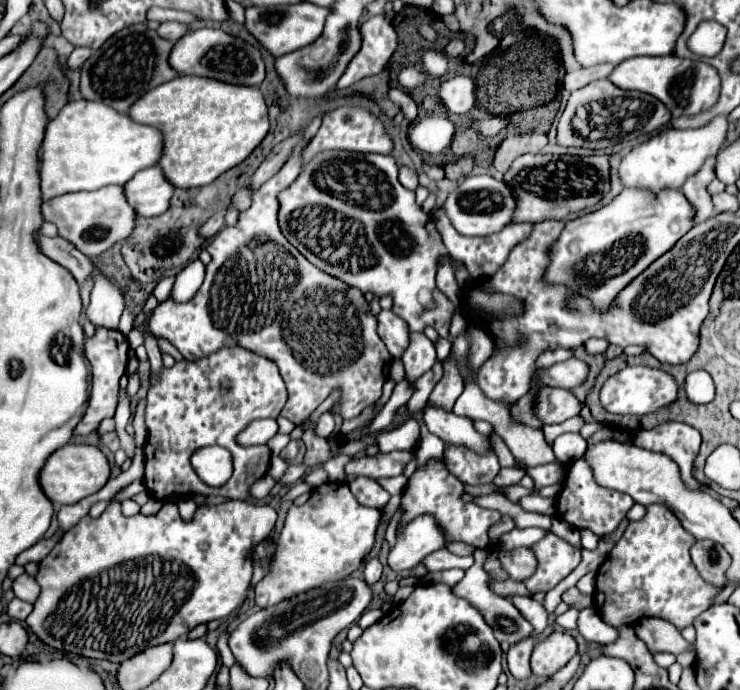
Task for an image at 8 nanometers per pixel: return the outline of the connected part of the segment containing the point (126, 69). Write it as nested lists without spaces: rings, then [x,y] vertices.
[[[146,23],[124,27],[120,33],[112,35],[100,49],[96,49],[82,65],[80,91],[88,101],[100,101],[116,109],[118,113],[128,113],[128,109],[146,91],[178,77],[178,73],[168,65],[170,51],[172,43],[164,41],[156,31],[150,31]]]

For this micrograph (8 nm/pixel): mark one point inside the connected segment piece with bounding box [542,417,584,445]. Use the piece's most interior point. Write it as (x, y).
(551, 432)

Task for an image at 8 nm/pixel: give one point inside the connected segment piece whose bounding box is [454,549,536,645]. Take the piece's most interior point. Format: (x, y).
(509, 626)

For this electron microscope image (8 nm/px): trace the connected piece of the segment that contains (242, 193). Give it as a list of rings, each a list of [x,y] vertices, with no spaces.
[[[242,187],[236,195],[234,195],[234,199],[232,199],[232,203],[236,205],[236,209],[242,213],[242,211],[246,211],[250,205],[252,205],[252,189],[248,189],[248,187]]]

